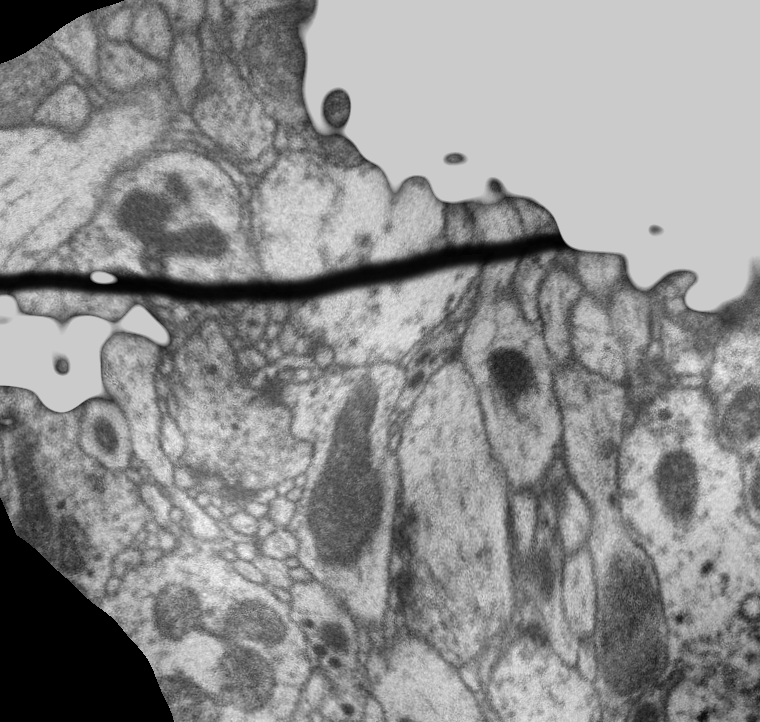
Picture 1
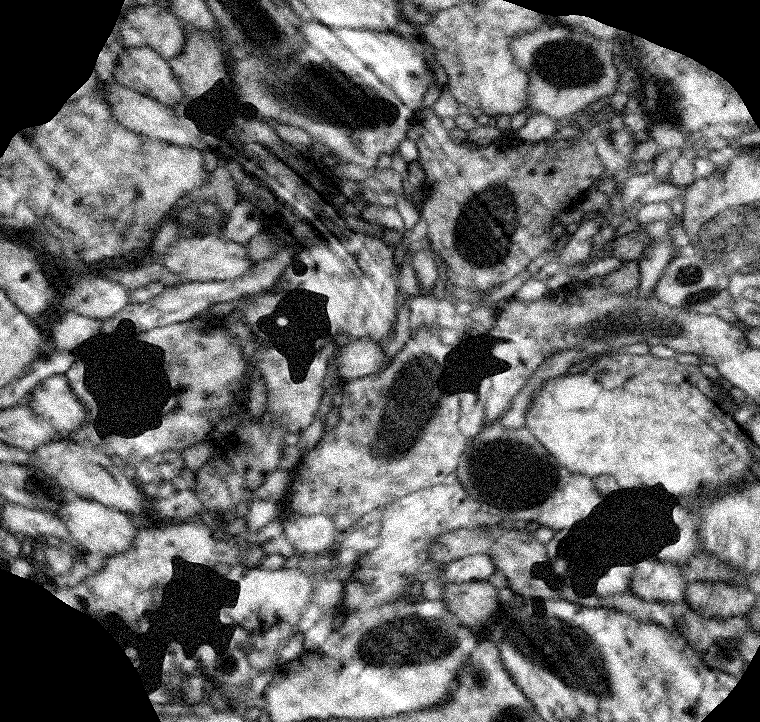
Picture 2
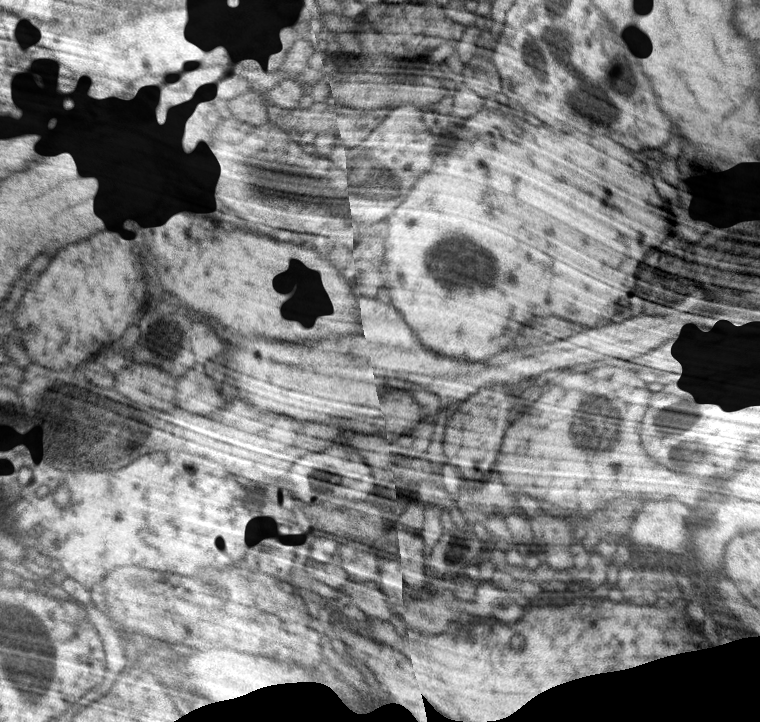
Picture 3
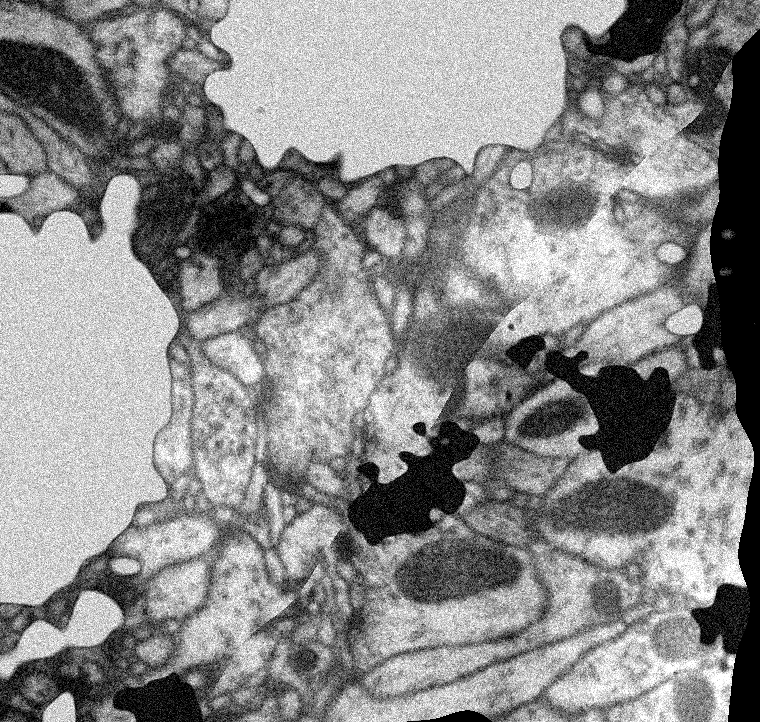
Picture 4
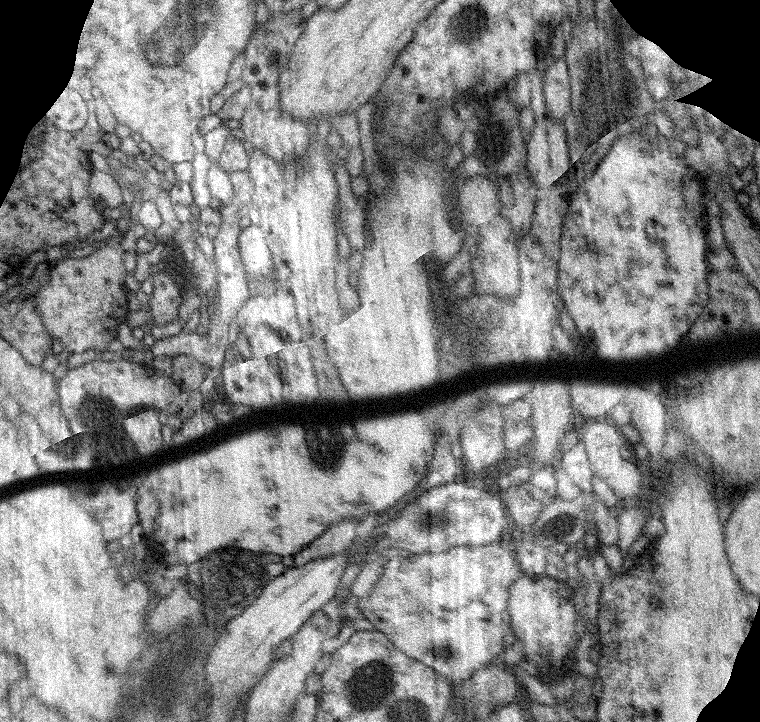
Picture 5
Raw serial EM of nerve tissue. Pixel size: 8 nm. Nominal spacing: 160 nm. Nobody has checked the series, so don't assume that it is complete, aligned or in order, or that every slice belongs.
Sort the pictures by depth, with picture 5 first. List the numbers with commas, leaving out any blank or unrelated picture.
5, 3, 1, 2, 4

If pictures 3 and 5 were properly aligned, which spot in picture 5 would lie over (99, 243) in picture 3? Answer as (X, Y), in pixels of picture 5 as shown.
(445, 8)

